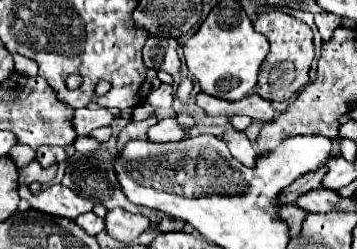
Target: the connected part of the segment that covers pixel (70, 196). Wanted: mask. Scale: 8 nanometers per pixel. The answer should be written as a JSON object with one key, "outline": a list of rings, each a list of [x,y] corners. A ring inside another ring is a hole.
{"outline":[[[56,184],[38,194],[30,194],[26,200],[28,200],[30,208],[36,212],[42,212],[48,216],[70,218],[70,220],[92,210],[92,202],[80,198],[76,192],[72,192],[70,188],[66,188],[62,184]]]}

